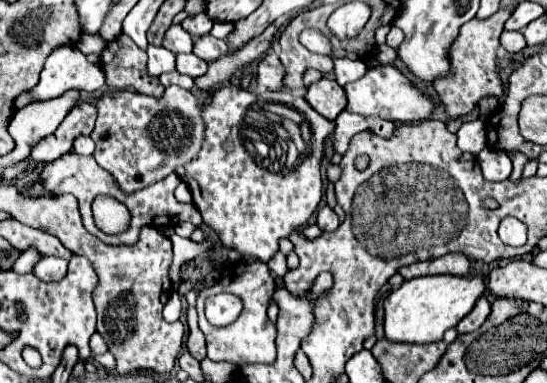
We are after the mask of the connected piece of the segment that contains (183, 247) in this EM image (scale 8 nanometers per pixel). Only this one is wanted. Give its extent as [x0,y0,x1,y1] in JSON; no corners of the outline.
[169,235,206,291]

